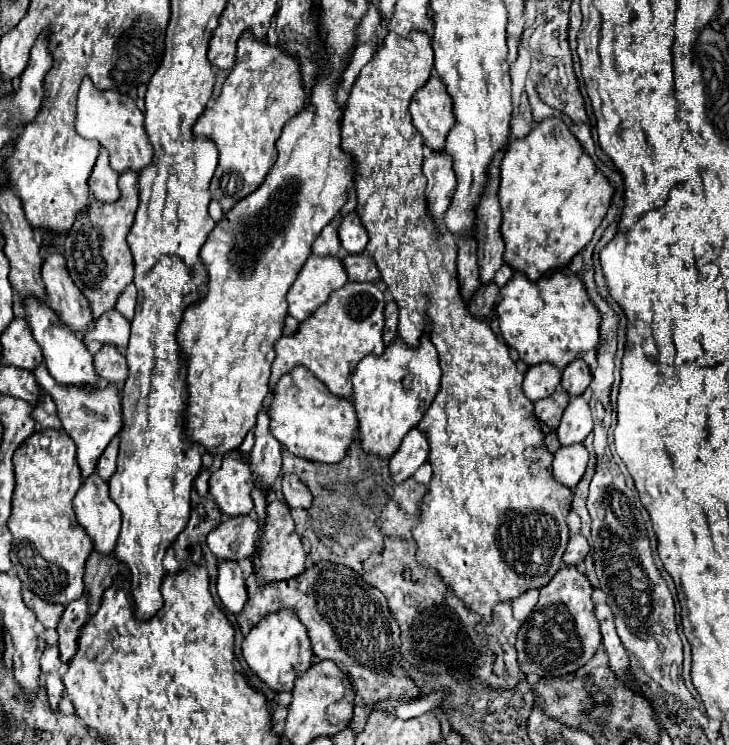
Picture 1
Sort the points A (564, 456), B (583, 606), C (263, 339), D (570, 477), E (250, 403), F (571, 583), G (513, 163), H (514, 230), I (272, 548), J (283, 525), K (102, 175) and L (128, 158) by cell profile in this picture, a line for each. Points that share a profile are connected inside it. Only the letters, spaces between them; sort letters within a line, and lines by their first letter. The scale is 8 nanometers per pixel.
A D
B F
C E
G H
I J
K
L

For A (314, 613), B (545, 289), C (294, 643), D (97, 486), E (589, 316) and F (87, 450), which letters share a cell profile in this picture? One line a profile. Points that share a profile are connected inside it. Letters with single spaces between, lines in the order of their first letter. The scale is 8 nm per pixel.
A
B E
C
D
F

